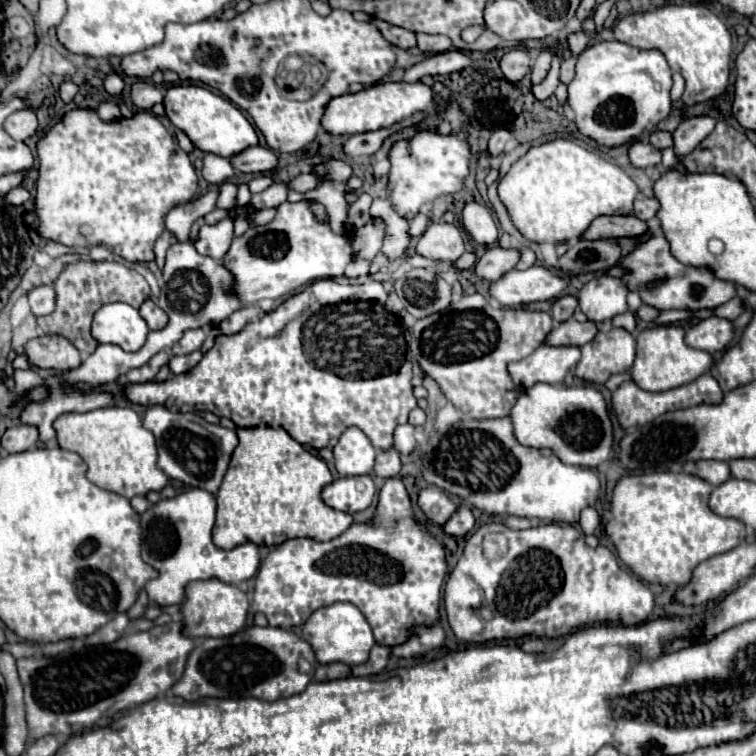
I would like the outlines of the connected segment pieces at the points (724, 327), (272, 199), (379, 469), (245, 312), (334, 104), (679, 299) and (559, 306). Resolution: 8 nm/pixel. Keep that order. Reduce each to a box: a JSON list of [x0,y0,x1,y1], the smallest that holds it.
[[686,318,734,352],[250,182,288,208],[374,448,400,478],[202,306,260,352],[322,82,432,136],[624,236,736,310],[552,296,578,322]]

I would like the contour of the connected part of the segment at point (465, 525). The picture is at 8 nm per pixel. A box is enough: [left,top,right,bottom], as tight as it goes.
[444,504,474,536]

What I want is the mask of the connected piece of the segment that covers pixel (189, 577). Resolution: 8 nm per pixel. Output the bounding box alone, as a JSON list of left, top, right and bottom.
[142,488,260,606]

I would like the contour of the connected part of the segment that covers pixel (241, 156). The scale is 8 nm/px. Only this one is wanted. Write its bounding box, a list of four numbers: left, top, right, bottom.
[230,146,278,174]

